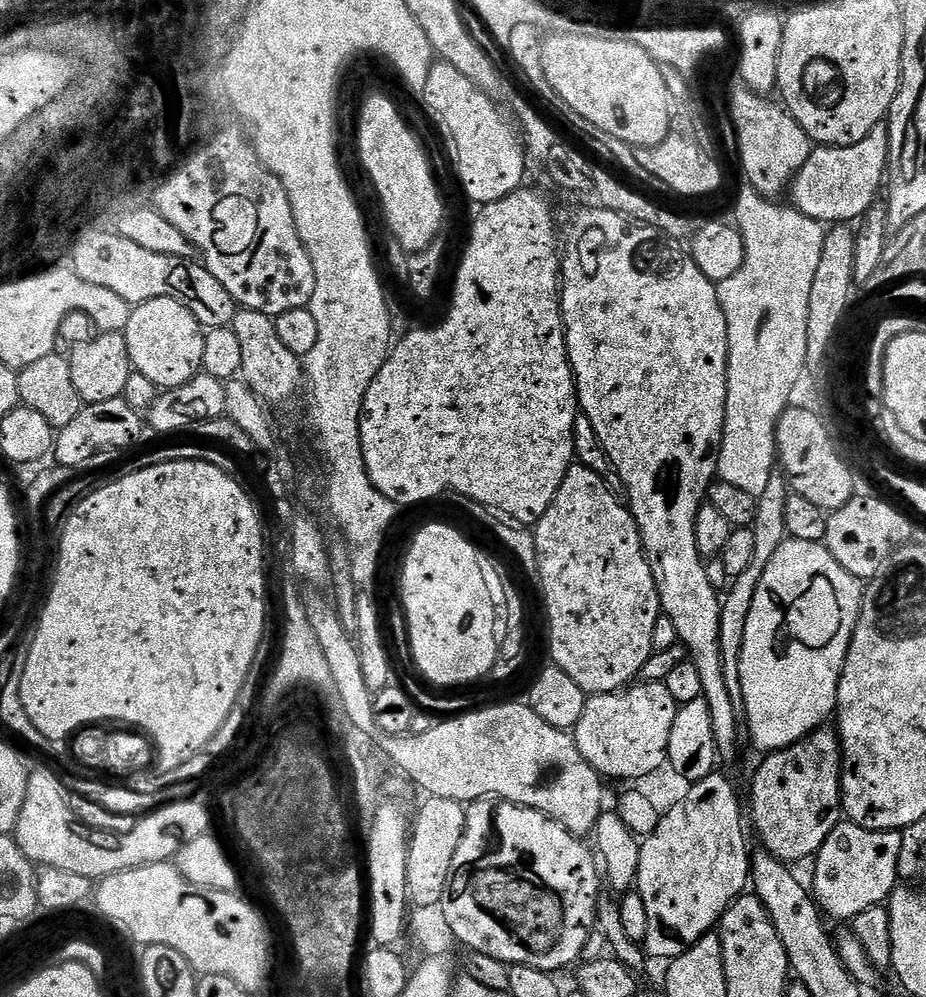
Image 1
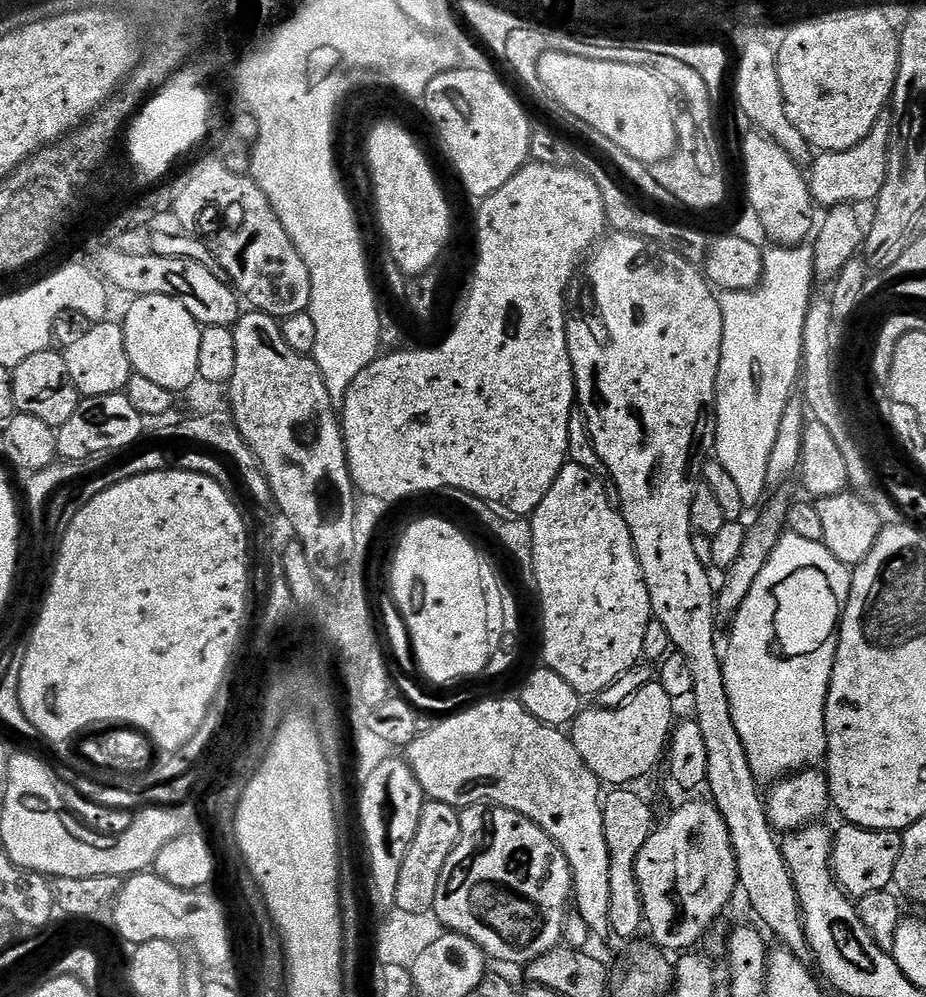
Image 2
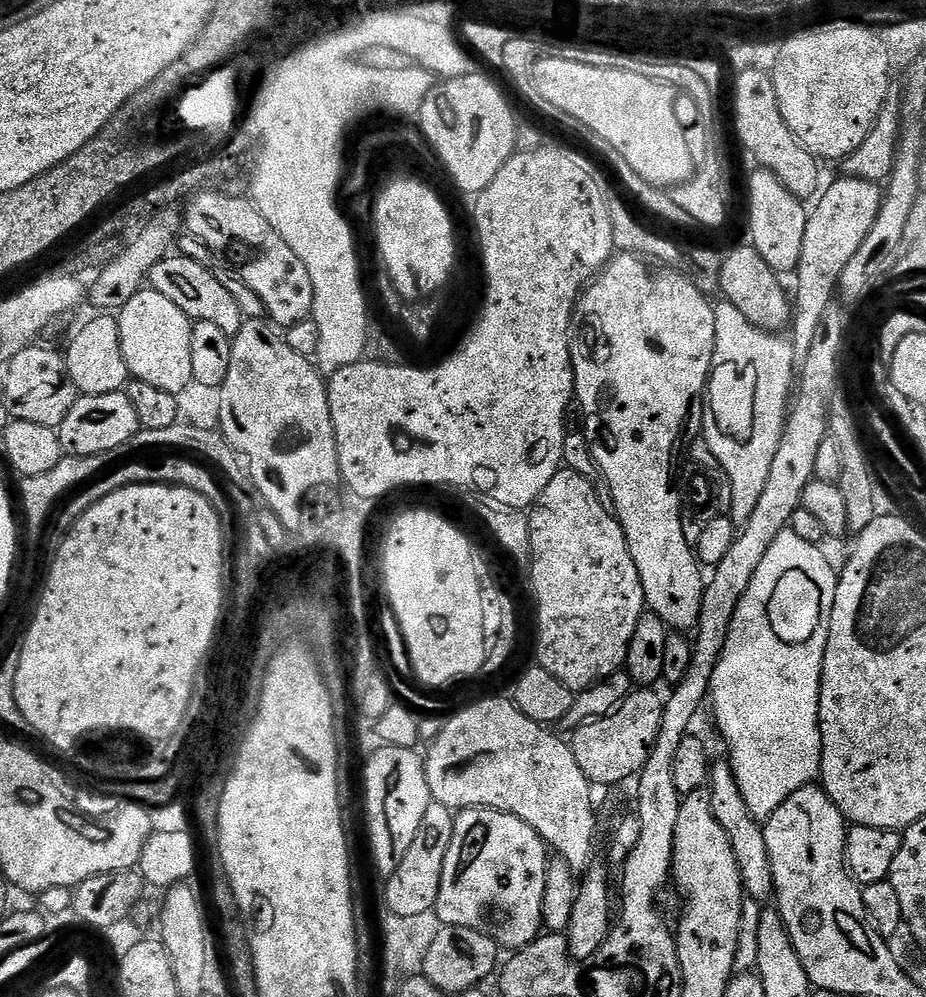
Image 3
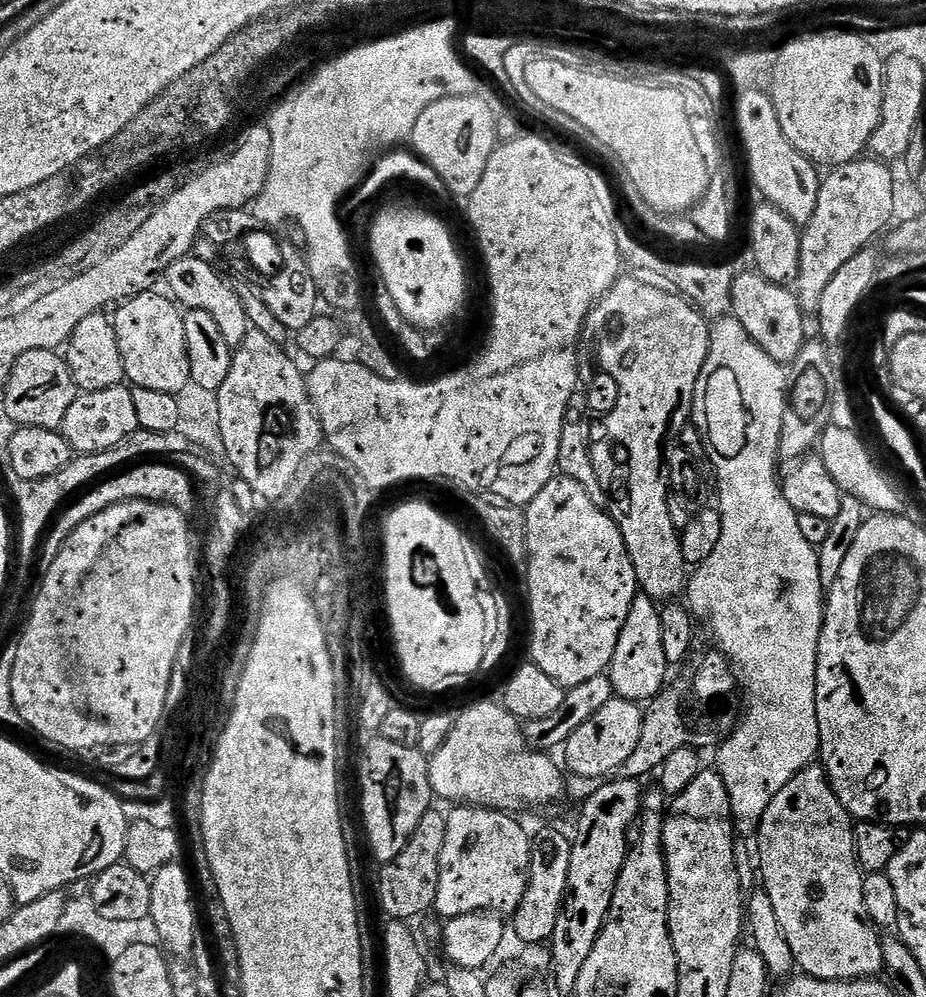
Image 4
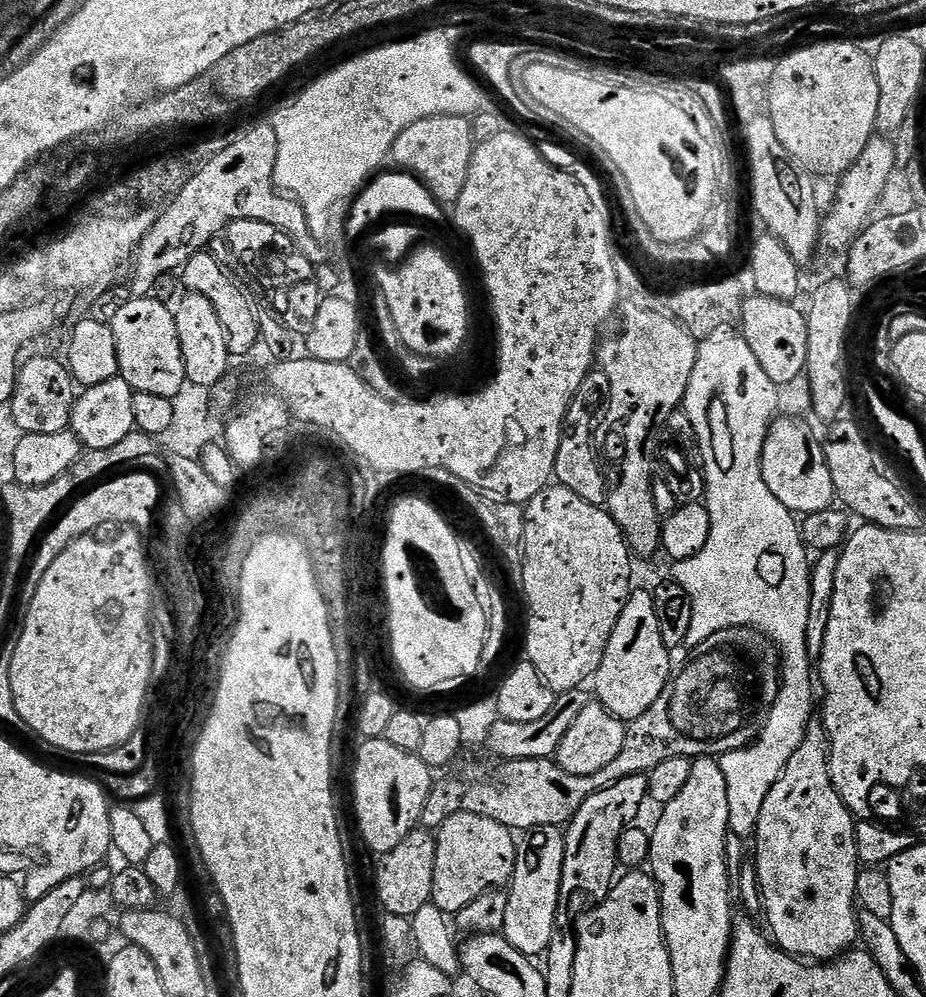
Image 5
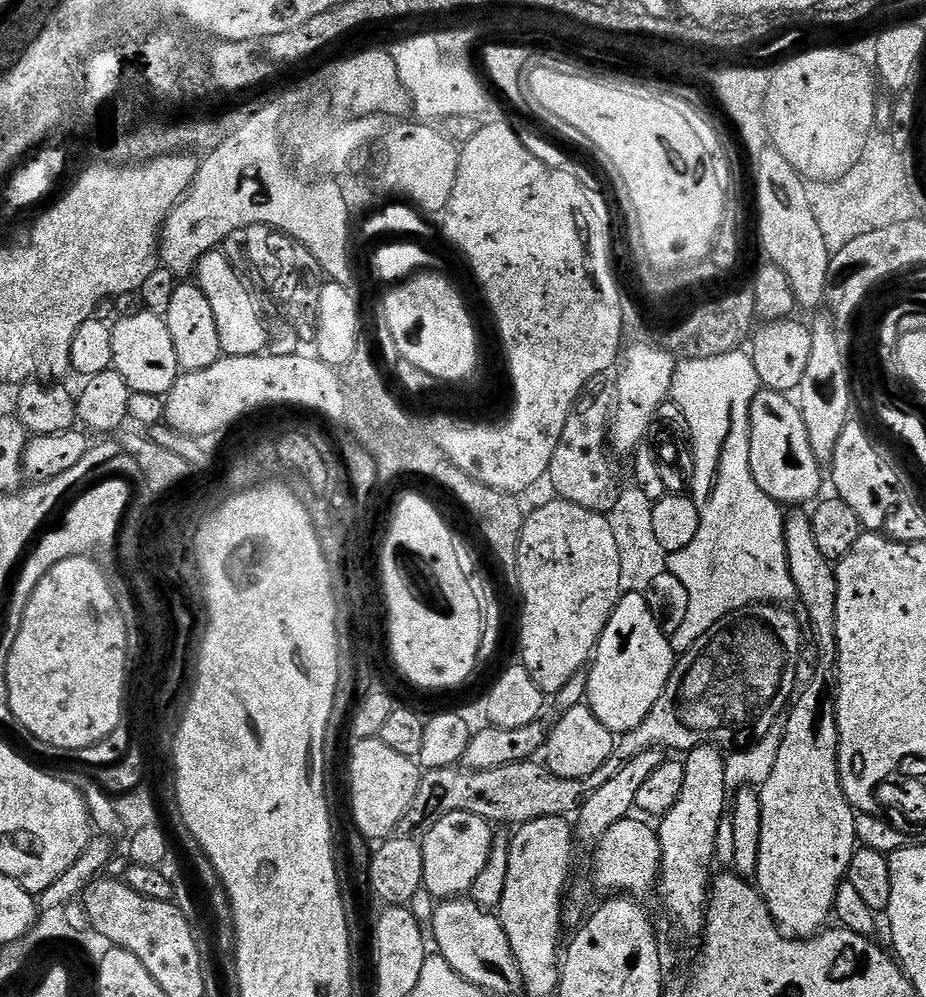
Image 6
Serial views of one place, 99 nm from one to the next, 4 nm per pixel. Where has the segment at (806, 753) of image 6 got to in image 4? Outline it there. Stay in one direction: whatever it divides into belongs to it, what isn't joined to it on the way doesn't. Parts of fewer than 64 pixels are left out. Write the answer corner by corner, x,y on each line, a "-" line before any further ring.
814,762
803,768
782,791
775,796
766,814
762,814
758,841
760,840
760,872
764,875
762,891
770,894
774,915
790,942
796,968
803,975
819,980
866,980
876,978
884,971
882,936
862,902
865,873
856,857
856,830
853,817
834,794
828,773

